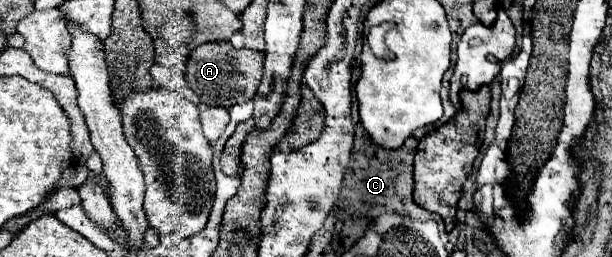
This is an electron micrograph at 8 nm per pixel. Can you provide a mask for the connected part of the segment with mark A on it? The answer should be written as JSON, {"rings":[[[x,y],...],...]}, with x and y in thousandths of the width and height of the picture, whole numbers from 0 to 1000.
{"rings":[[[338,163],[312,195],[302,304],[315,358],[325,366],[328,397],[338,412],[377,420],[410,389],[430,296],[430,210],[404,187],[384,195],[374,163]]]}

